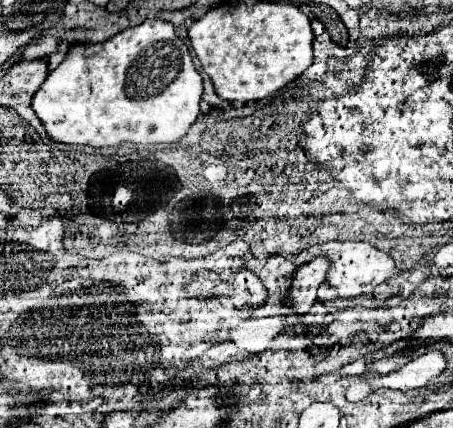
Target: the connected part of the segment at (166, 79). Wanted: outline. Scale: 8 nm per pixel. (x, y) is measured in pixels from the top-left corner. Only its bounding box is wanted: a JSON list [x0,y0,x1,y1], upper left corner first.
[32,18,202,148]

